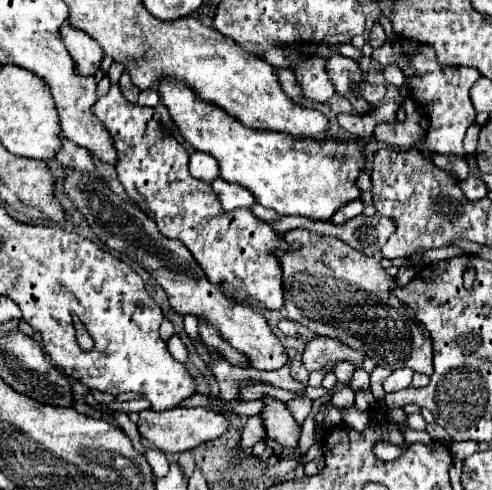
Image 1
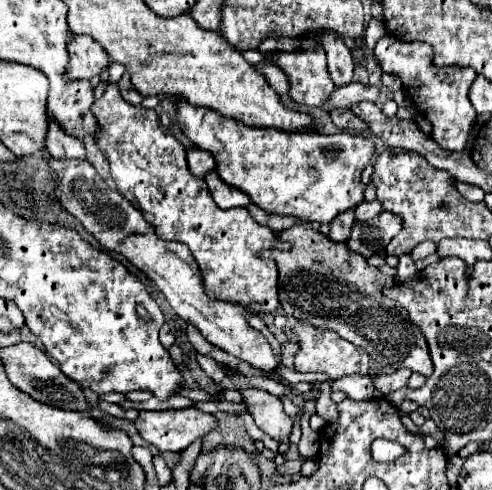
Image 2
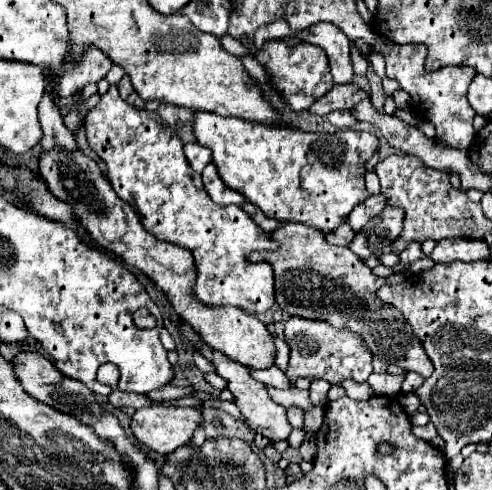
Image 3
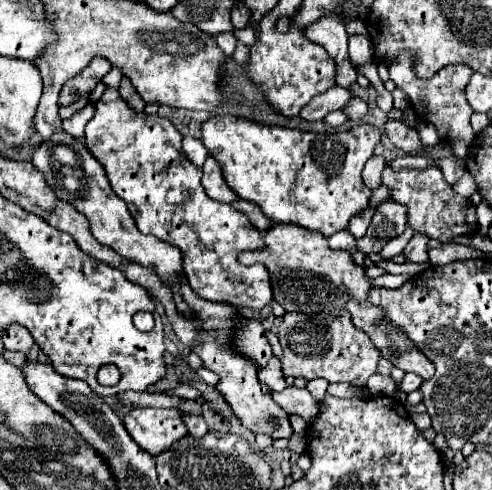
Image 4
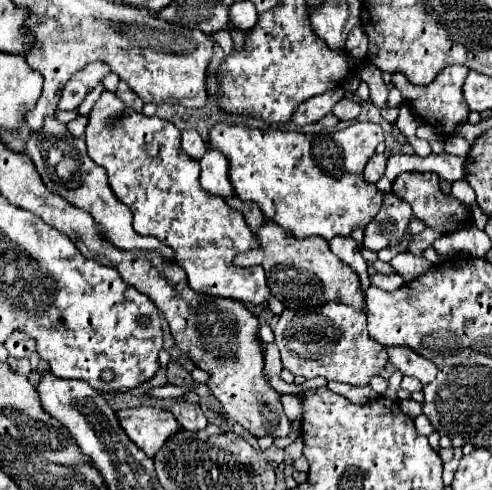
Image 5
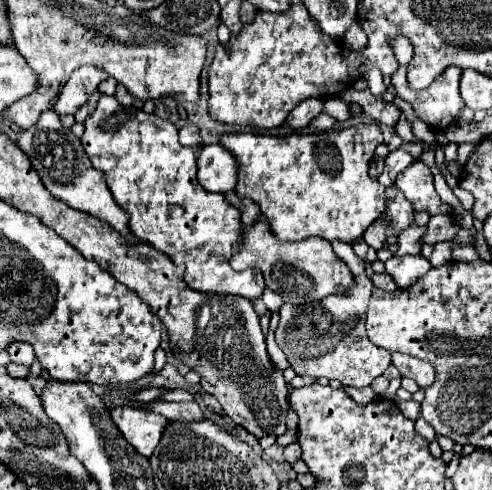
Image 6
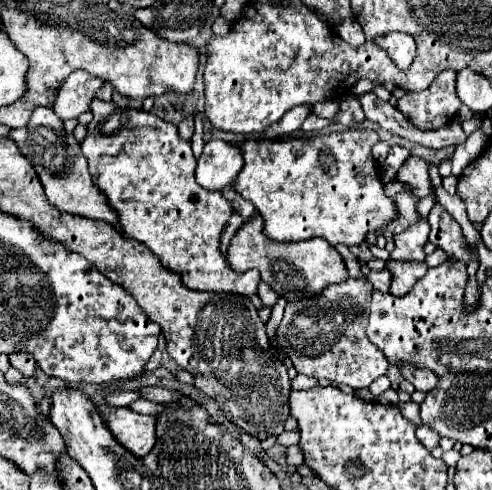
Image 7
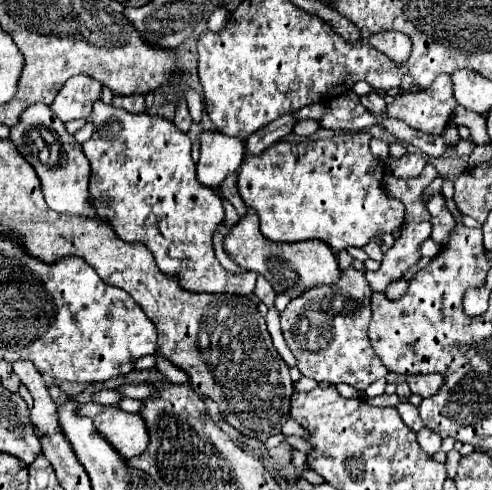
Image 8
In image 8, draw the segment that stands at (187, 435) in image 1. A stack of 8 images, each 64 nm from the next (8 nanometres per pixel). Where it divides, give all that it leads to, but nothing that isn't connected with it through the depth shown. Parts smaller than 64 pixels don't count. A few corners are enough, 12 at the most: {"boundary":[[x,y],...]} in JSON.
{"boundary":[[96,402],[80,404],[96,430],[126,458],[148,448],[140,414]]}

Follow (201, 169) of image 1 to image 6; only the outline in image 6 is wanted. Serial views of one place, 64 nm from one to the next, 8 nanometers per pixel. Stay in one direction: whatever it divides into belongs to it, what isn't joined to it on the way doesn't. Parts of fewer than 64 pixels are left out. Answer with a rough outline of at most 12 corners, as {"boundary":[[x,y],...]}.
{"boundary":[[196,124],[180,128],[180,144],[196,150],[200,132]]}

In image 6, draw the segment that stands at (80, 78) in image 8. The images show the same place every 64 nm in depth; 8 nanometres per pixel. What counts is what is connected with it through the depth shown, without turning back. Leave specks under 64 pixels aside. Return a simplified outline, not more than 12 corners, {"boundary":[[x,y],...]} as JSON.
{"boundary":[[80,66],[64,84],[54,110],[74,114],[108,74]]}

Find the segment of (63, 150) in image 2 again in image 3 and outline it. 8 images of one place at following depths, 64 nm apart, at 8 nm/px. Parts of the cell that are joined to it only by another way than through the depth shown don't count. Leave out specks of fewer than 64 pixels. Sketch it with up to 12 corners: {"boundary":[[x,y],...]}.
{"boundary":[[50,88],[40,102],[42,148],[80,150],[52,102]]}

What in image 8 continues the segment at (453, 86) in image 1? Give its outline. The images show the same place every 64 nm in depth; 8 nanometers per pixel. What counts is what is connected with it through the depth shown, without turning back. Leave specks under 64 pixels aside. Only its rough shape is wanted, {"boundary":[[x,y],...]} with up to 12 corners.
{"boundary":[[452,76],[396,96],[386,114],[440,134],[456,106]]}

